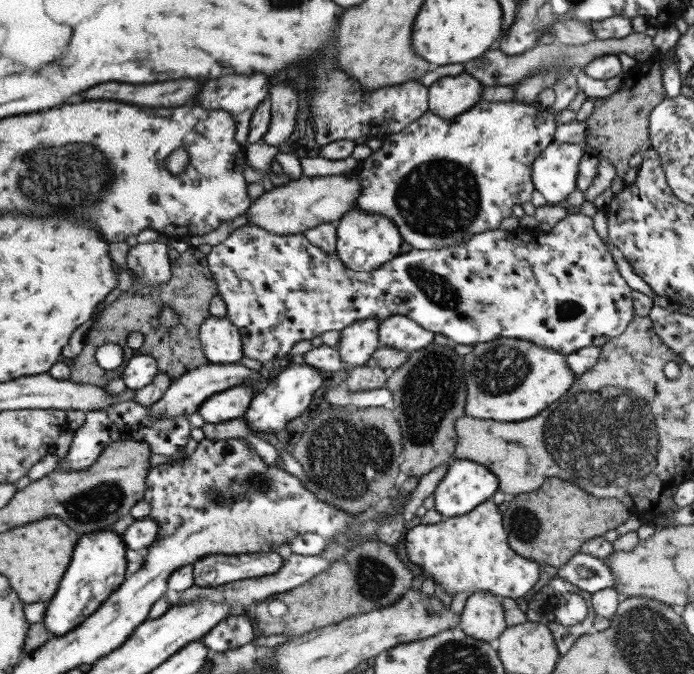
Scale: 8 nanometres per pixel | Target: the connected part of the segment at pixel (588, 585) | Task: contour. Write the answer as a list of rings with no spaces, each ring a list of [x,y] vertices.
[[[576,553],[561,567],[558,566],[557,577],[590,593],[613,588],[615,583],[615,576],[605,559],[584,553]]]

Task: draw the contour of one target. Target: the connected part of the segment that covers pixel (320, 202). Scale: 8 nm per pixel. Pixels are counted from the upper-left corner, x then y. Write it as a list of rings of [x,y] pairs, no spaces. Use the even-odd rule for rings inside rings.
[[[355,171],[334,176],[309,177],[302,175],[298,180],[290,181],[287,185],[275,187],[252,201],[245,212],[247,224],[259,226],[274,234],[302,233],[309,228],[325,222],[338,222],[348,211],[355,208],[355,200],[361,193],[361,182]]]

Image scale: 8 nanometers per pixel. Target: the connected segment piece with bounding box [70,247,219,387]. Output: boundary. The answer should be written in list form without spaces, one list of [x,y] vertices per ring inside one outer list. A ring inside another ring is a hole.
[[[186,248],[185,252],[179,253],[178,258],[172,261],[170,280],[151,287],[145,287],[131,270],[127,270],[133,278],[132,285],[127,291],[122,292],[111,305],[106,306],[89,328],[80,354],[70,362],[70,381],[105,387],[112,377],[121,376],[126,363],[139,353],[154,357],[157,360],[159,372],[168,373],[172,380],[192,369],[207,365],[209,360],[203,353],[199,341],[199,328],[209,315],[211,298],[219,292],[216,281],[208,268],[207,260],[208,256],[198,252],[198,248]],[[163,306],[169,306],[176,313],[179,320],[176,326],[166,328],[160,322],[160,311]],[[131,332],[140,332],[144,336],[143,345],[139,349],[132,349],[126,344]],[[109,342],[119,344],[123,350],[123,362],[113,370],[101,368],[94,357],[96,349]]]

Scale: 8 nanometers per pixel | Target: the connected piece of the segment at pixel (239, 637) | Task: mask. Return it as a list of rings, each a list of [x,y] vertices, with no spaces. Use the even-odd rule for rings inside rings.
[[[246,615],[227,616],[199,638],[211,652],[226,652],[253,641],[253,622]]]

